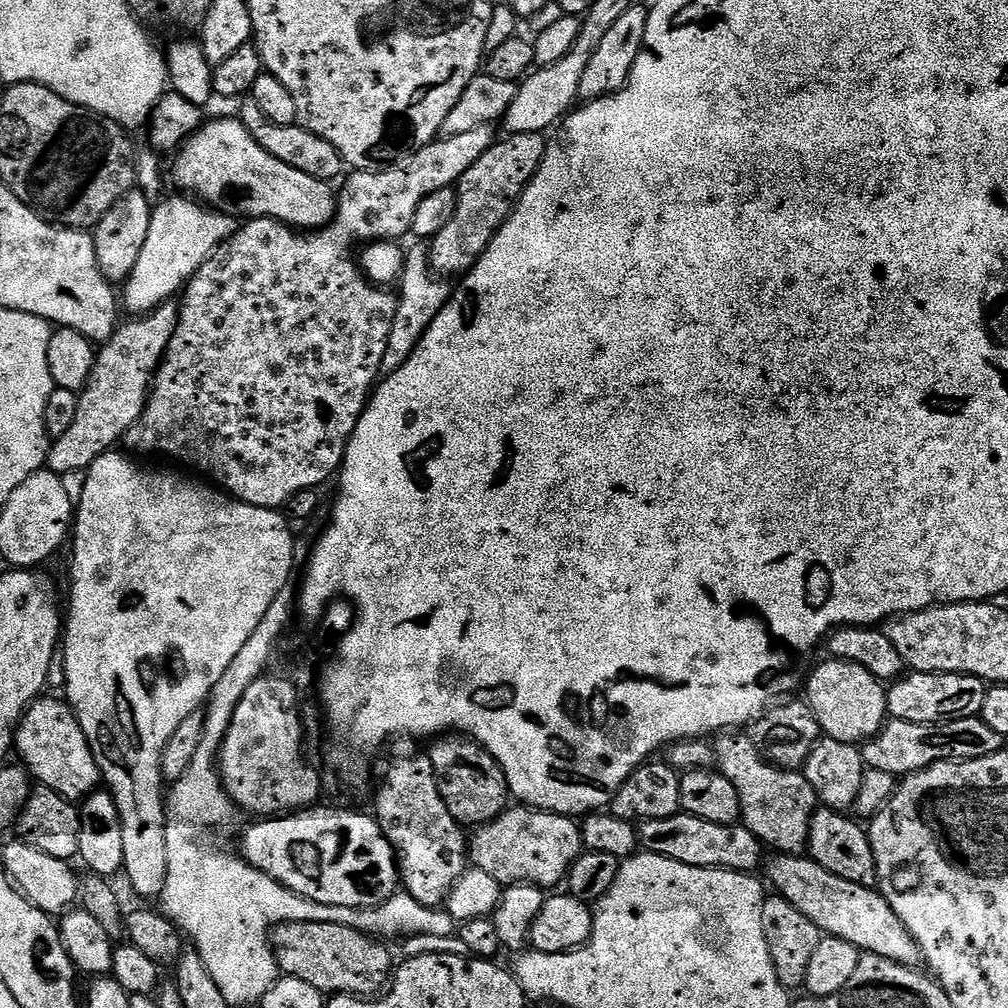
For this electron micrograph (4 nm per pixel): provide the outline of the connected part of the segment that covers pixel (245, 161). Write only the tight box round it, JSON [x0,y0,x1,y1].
[172,118,337,230]

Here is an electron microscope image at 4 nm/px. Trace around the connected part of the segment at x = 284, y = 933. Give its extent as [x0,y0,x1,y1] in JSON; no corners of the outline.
[270,922,394,998]

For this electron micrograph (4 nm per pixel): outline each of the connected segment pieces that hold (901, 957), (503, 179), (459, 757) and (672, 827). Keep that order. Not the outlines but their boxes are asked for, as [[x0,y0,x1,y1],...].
[[768,854,921,966],[430,132,549,278],[426,734,510,826],[638,811,762,873]]

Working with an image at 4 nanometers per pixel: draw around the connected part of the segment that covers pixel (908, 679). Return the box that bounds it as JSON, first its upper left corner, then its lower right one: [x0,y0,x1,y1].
[887,672,989,724]

